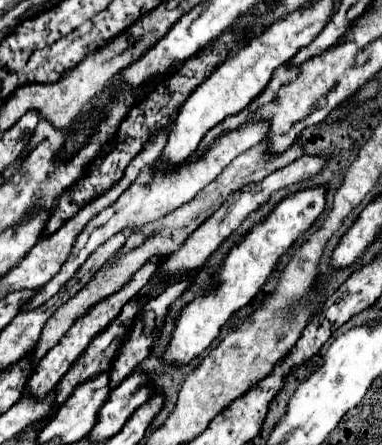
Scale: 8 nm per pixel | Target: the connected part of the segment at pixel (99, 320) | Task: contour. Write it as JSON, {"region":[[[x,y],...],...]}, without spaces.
{"region":[[[153,256],[141,270],[137,270],[137,272],[131,276],[131,280],[129,280],[119,292],[115,292],[115,294],[107,296],[105,300],[97,302],[97,304],[91,306],[81,318],[77,318],[75,324],[69,328],[69,332],[61,338],[61,342],[59,342],[55,348],[51,348],[51,350],[41,358],[41,364],[37,364],[37,372],[33,372],[33,380],[29,382],[29,388],[25,388],[25,392],[37,392],[37,396],[45,396],[45,392],[49,392],[49,388],[55,388],[55,386],[59,384],[59,380],[65,376],[65,372],[73,366],[73,362],[87,350],[89,342],[91,342],[97,334],[101,334],[101,332],[119,316],[121,308],[151,280],[151,276],[159,270],[159,266],[161,266],[163,260],[165,260],[165,256]]]}

